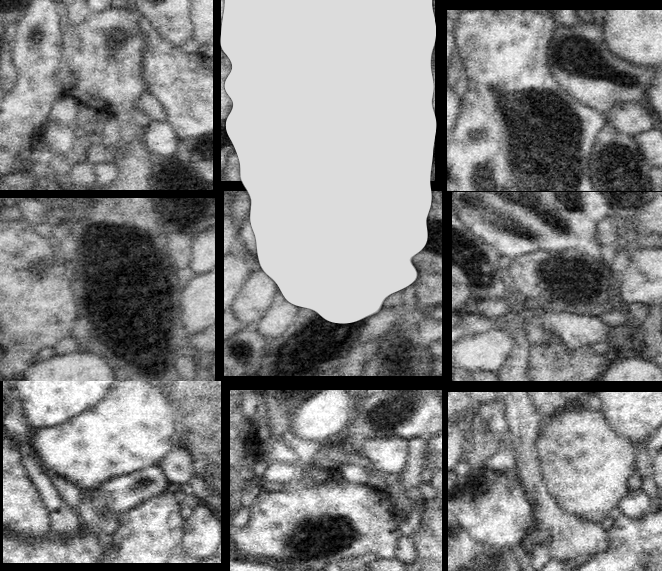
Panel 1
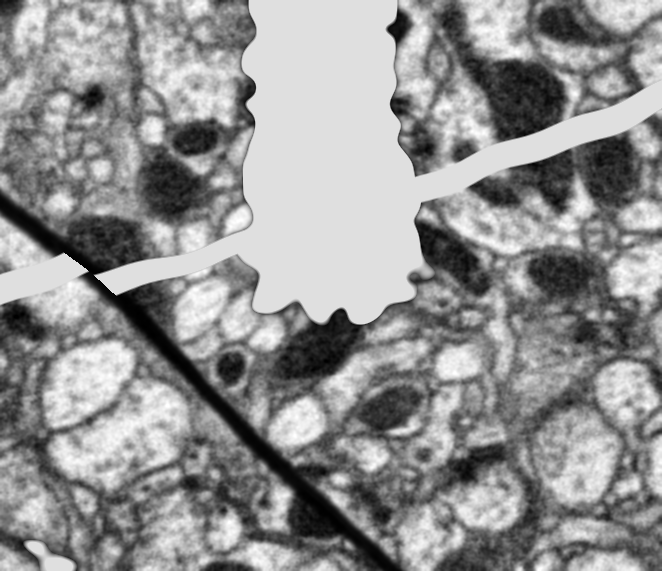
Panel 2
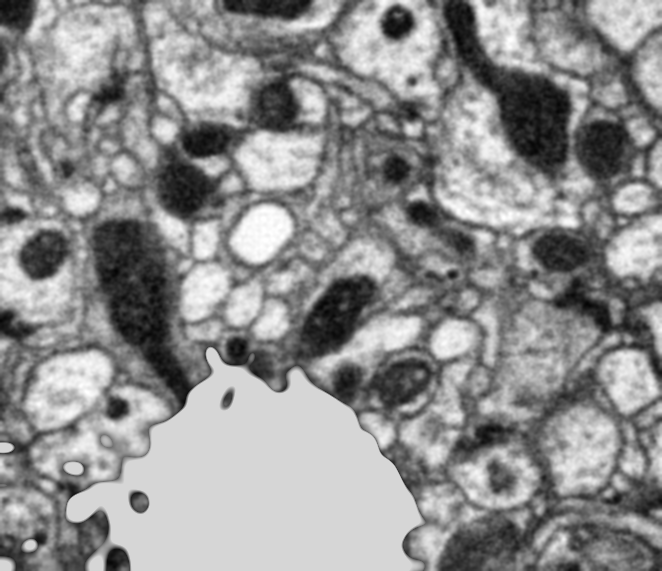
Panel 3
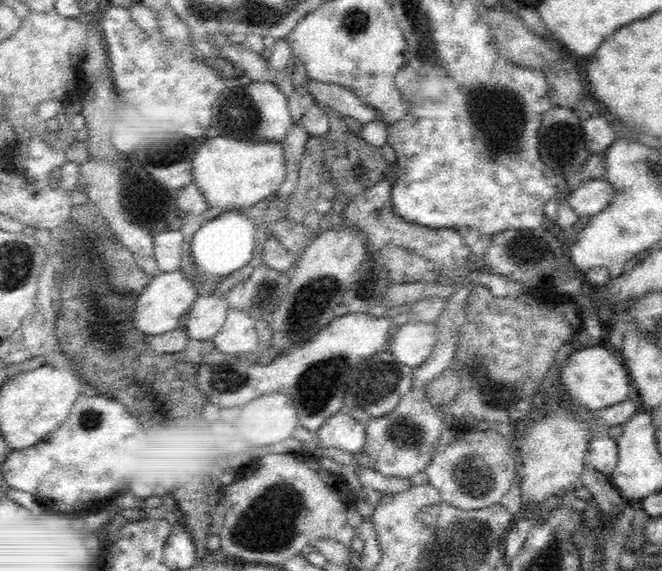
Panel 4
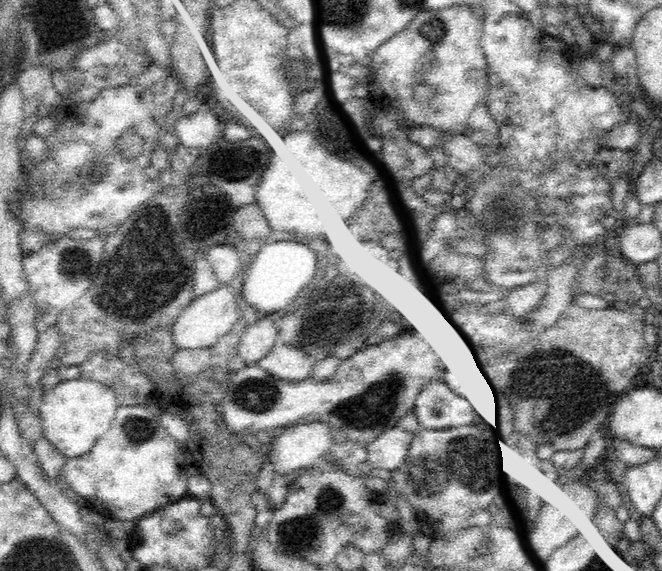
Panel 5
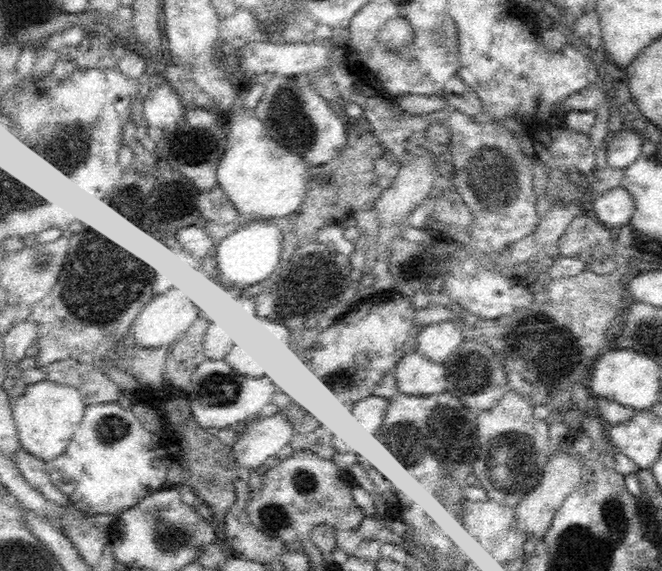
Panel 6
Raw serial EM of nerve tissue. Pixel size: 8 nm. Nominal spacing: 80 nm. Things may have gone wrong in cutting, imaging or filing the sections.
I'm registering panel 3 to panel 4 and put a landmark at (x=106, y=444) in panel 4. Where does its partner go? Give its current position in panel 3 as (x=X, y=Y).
(x=135, y=434)

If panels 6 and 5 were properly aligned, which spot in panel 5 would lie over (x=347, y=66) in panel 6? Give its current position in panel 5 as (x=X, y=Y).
(x=369, y=97)

